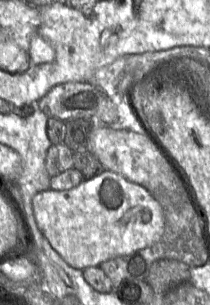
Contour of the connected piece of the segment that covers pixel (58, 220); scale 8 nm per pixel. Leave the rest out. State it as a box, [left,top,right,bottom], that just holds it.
[32,171,165,270]

